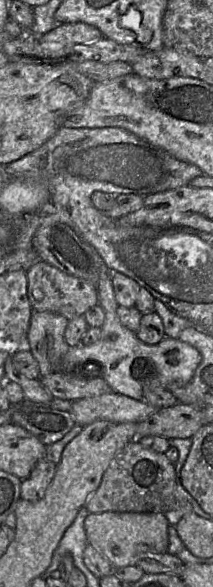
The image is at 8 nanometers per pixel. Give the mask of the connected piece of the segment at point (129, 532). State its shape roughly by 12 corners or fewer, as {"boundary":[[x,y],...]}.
{"boundary":[[90,513],[90,543],[113,568],[167,553],[163,513]]}

